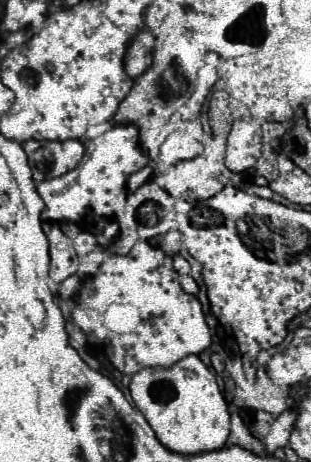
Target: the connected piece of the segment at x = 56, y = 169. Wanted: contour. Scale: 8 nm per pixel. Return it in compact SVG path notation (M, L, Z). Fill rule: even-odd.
M26 141L24 151L28 155L28 165L32 167L32 179L42 181L74 171L84 155L84 145L80 141Z

